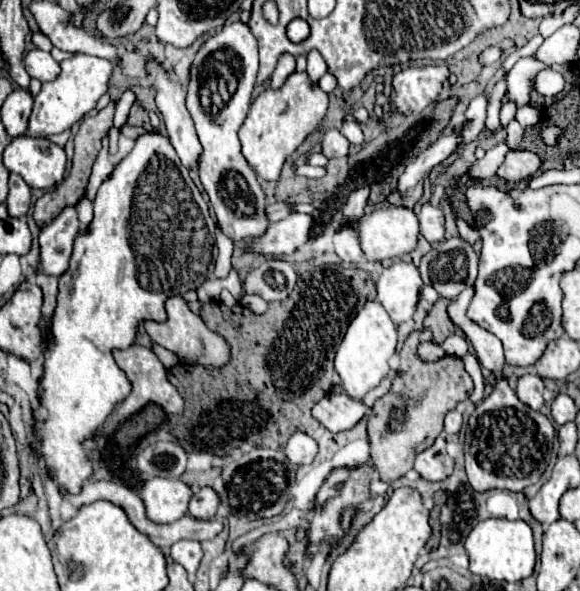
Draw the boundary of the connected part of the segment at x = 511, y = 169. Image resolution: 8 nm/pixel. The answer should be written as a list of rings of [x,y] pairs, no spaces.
[[[509,151],[505,155],[503,165],[497,169],[497,175],[503,177],[505,181],[517,183],[521,179],[529,179],[531,175],[537,173],[537,169],[541,167],[539,157],[533,151]]]

